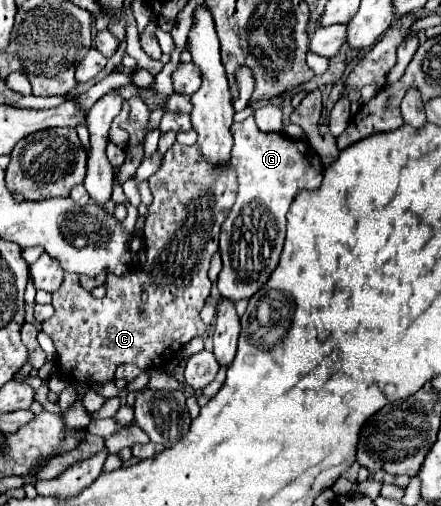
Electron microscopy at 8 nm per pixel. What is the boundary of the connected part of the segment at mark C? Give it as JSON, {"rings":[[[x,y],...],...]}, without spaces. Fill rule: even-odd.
{"rings":[[[174,143],[166,155],[164,163],[150,179],[152,203],[148,205],[146,227],[144,227],[144,249],[146,249],[146,267],[132,269],[128,277],[108,277],[106,297],[94,299],[78,283],[78,275],[64,273],[64,281],[58,291],[52,293],[52,305],[56,309],[54,317],[42,323],[42,331],[52,337],[58,355],[58,367],[64,375],[78,383],[96,385],[114,379],[116,365],[134,363],[142,370],[164,367],[180,347],[184,347],[192,337],[200,337],[206,331],[204,321],[200,319],[200,309],[210,295],[212,281],[208,279],[208,265],[212,255],[218,251],[218,233],[222,221],[228,217],[238,181],[230,165],[212,165],[200,157],[200,147]],[[142,287],[148,291],[146,303],[140,299]]]}

